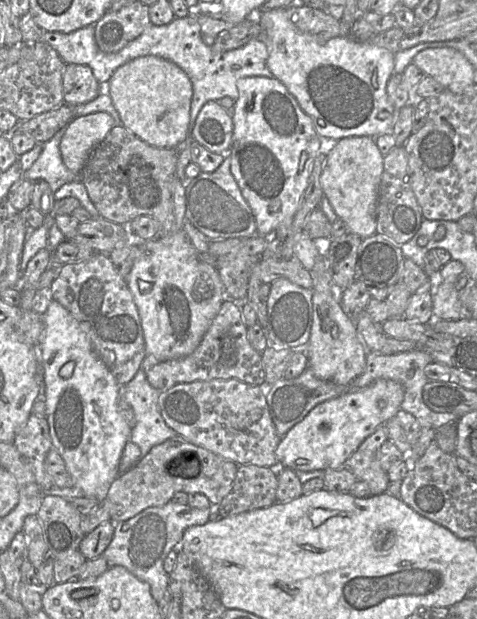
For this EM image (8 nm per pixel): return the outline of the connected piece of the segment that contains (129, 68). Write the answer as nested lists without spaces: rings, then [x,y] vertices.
[[[155,55],[137,57],[117,68],[104,86],[121,124],[149,145],[176,148],[190,137],[192,85],[174,62]]]

